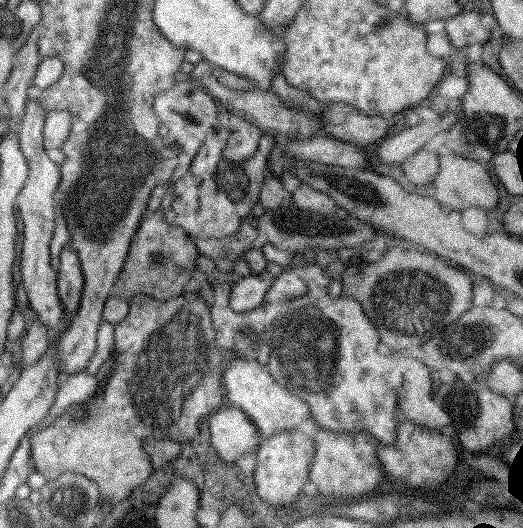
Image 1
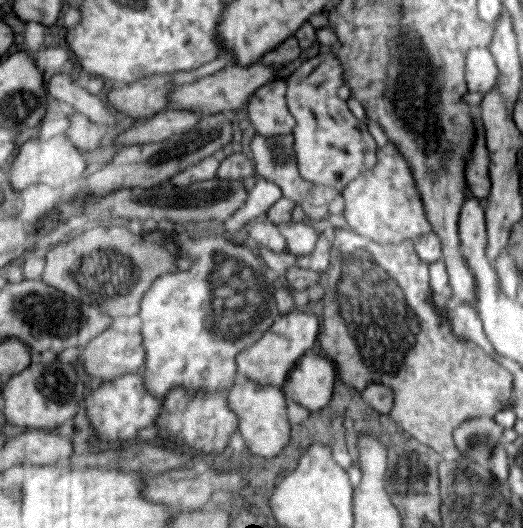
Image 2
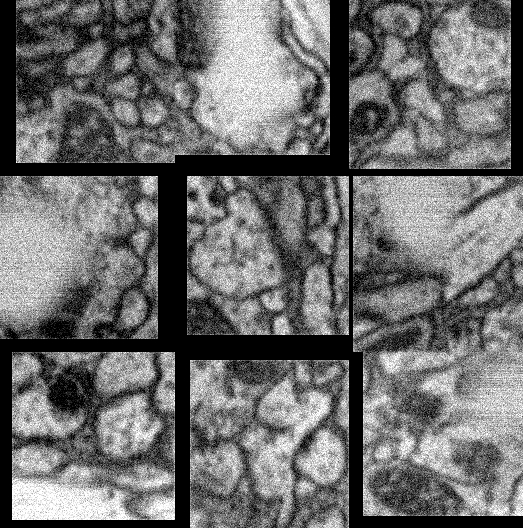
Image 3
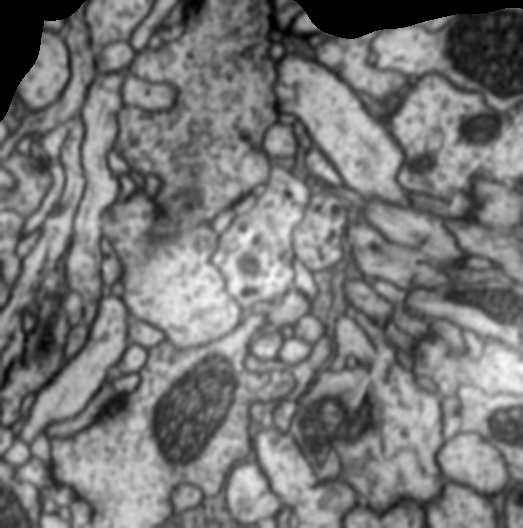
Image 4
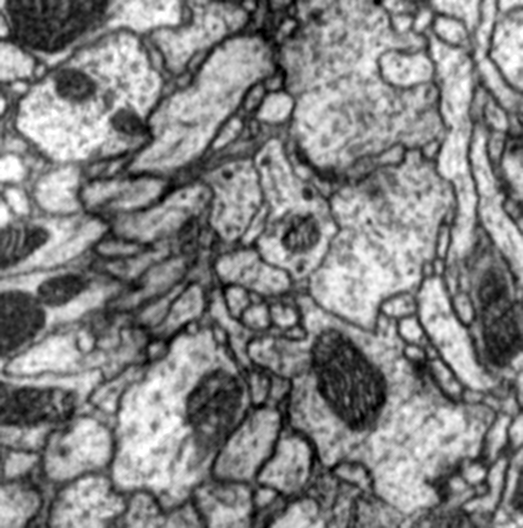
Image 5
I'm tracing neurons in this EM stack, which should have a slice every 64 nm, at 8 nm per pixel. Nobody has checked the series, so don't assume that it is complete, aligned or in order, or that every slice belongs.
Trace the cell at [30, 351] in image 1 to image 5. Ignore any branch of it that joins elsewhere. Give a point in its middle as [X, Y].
[461, 302]

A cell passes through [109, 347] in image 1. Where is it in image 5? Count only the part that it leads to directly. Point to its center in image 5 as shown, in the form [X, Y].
[409, 330]

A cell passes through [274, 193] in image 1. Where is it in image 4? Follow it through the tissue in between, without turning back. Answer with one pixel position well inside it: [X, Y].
[359, 293]

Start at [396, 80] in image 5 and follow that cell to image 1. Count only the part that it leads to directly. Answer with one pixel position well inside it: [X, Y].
[51, 69]

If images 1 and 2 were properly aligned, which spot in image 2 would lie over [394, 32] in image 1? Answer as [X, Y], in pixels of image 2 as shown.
[115, 4]

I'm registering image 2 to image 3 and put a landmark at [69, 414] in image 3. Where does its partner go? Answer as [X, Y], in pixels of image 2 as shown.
[57, 405]

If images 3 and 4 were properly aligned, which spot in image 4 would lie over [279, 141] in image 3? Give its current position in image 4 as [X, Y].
[76, 522]

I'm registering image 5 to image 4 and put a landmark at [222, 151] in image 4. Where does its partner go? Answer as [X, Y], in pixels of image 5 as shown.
[333, 120]

